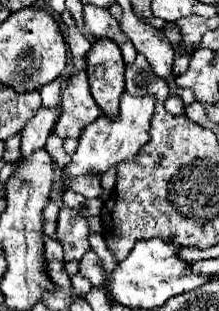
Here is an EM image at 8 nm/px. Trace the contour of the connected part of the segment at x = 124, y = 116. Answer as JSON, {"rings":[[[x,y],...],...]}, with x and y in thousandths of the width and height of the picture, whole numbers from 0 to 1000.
{"rings":[[[566,296],[548,322],[548,367],[521,386],[502,386],[493,373],[457,373],[447,386],[429,386],[374,418],[356,476],[329,502],[329,521],[292,534],[292,553],[311,566],[365,566],[365,559],[402,566],[420,553],[475,559],[493,540],[548,527],[557,514],[621,502],[621,489],[676,450],[676,412],[685,412],[703,334],[712,334],[712,309],[603,309]]]}

